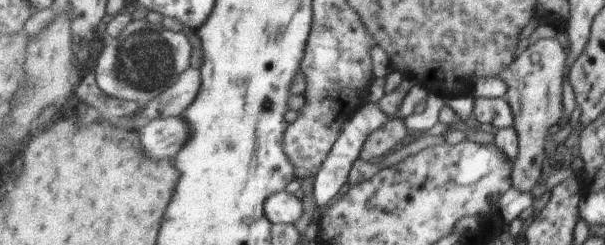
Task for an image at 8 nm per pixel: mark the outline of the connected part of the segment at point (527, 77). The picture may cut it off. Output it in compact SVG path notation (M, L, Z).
M544 38L538 40L532 45L528 45L517 58L504 68L499 75L499 78L507 85L507 92L504 98L508 100L510 107L513 109L514 117L516 117L516 129L519 133L519 154L516 161L513 163L513 185L521 192L534 193L542 181L540 175L544 171L544 159L546 159L546 137L548 131L558 124L562 115L564 115L564 103L562 103L562 78L564 75L564 67L566 67L566 49L555 38Z

